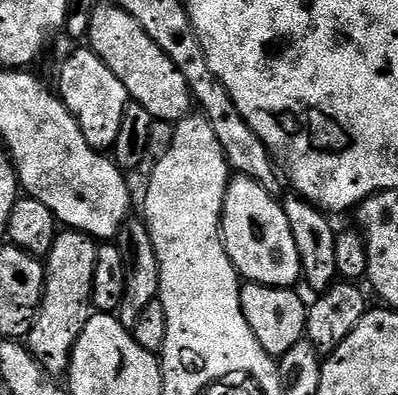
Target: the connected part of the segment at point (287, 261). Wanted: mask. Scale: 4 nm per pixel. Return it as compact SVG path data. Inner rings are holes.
M237 174L229 178L220 218L220 234L241 280L289 289L301 282L298 245L294 245L294 233L290 233L290 225L286 222L284 204L277 196L266 193L258 181Z

